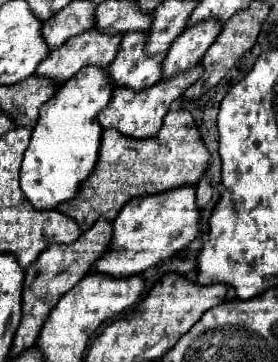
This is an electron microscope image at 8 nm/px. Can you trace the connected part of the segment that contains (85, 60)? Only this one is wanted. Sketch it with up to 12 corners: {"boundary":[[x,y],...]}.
{"boundary":[[86,31],[40,61],[36,75],[62,85],[82,67],[108,67],[120,35]]}

